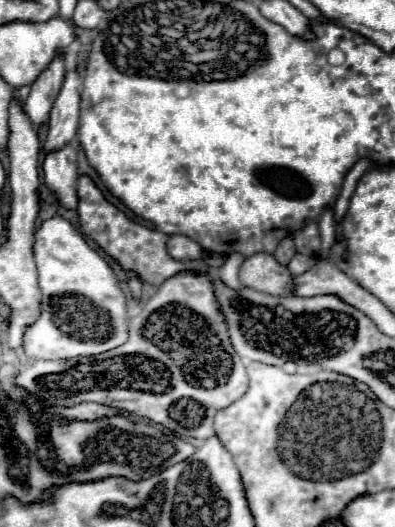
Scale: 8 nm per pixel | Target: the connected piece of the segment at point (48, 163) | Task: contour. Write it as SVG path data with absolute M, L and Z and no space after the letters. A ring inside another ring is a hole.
M71 142L43 160L45 184L67 210L77 210L77 146L77 142Z

